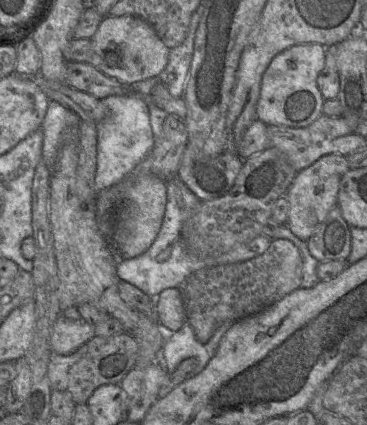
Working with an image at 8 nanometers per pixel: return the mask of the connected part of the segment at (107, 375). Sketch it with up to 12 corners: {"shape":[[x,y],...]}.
{"shape":[[126,331],[94,336],[70,354],[51,354],[51,387],[87,404],[99,386],[135,366]]}

